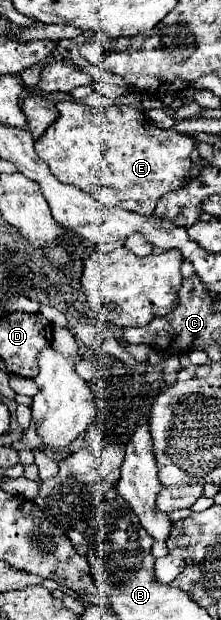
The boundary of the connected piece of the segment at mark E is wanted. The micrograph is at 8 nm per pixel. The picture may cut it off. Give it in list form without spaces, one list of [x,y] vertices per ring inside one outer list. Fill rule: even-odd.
[[[57,102],[59,118],[47,128],[47,132],[35,142],[35,150],[39,158],[49,166],[51,174],[59,178],[63,184],[73,184],[79,190],[93,196],[107,208],[123,208],[129,212],[151,216],[157,200],[179,188],[183,178],[189,174],[189,154],[195,146],[195,140],[187,134],[179,134],[173,128],[163,130],[147,120],[147,116],[131,106],[109,106],[109,108],[93,108],[83,102]]]

